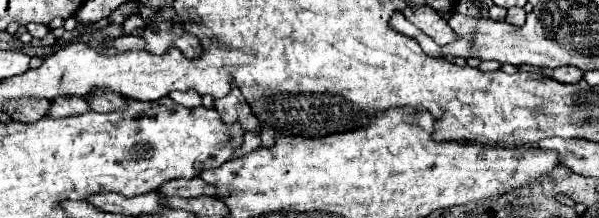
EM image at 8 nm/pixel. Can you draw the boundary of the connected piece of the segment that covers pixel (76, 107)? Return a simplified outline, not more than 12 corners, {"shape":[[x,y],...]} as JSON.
{"shape":[[55,97],[49,117],[69,117],[89,111],[81,97]]}

